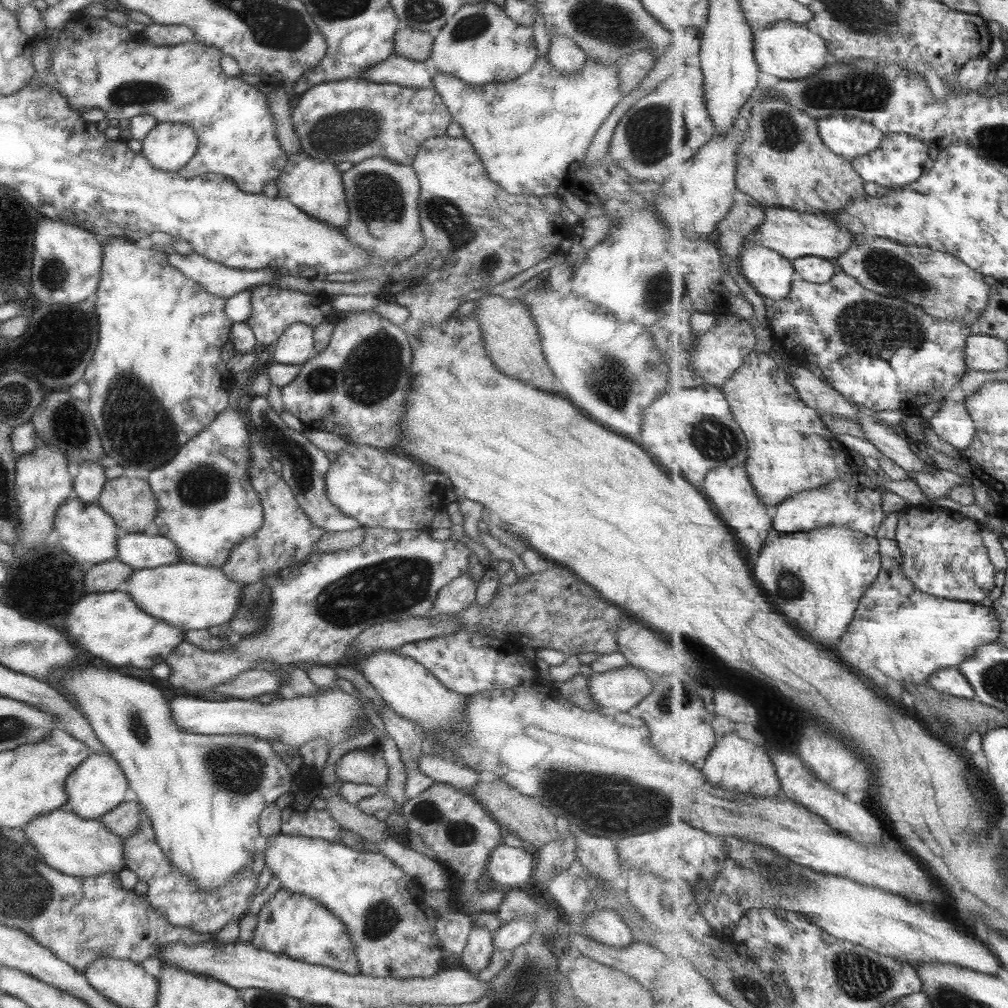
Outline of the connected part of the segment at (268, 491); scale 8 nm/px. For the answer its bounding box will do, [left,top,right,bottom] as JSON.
[220,432,323,585]

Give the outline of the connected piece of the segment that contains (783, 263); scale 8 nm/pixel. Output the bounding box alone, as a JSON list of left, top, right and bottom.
[740,243,797,300]

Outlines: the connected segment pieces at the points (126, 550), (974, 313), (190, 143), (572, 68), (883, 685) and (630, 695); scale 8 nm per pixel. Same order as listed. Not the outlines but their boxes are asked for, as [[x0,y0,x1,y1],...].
[[116,530,181,570],[837,237,991,332],[140,122,199,172],[546,36,585,74],[834,511,1001,704],[588,665,652,713]]

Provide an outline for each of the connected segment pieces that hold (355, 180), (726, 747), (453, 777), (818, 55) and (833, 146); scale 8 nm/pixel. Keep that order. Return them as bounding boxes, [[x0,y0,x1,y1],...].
[[341,157,424,283],[700,731,782,796],[417,752,479,794],[754,20,831,80],[818,114,884,161]]

